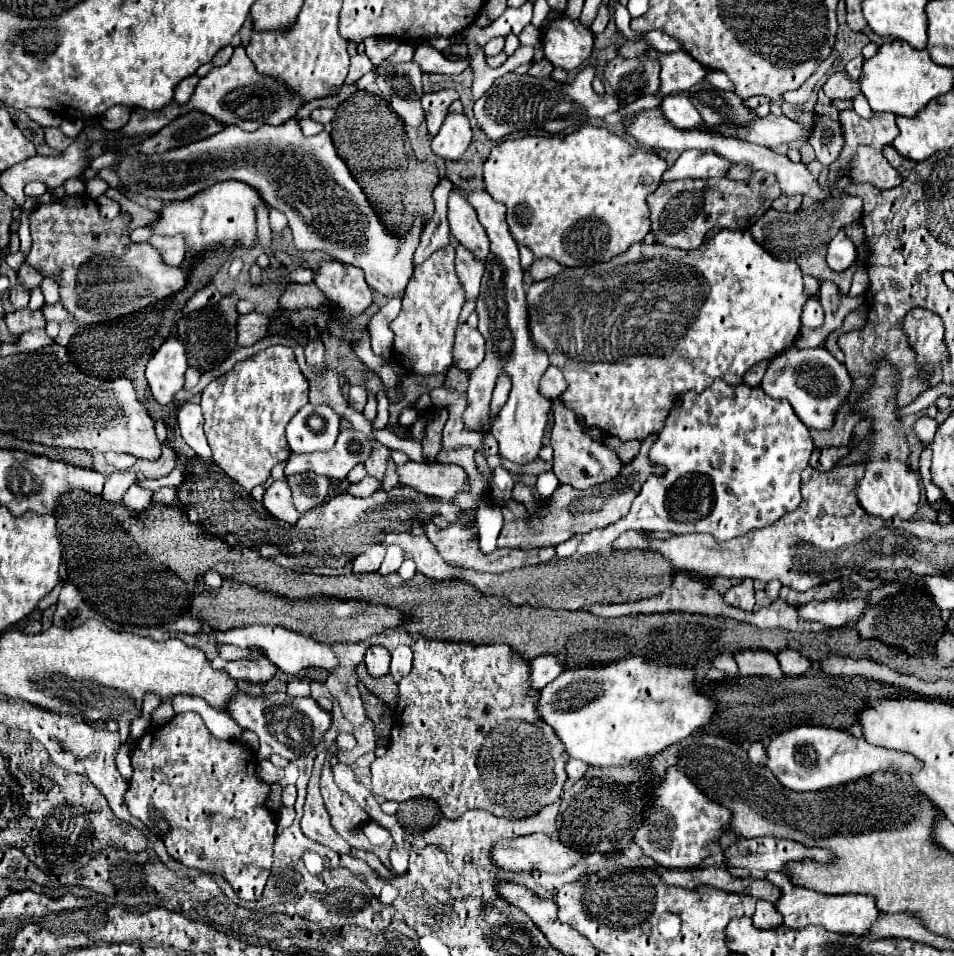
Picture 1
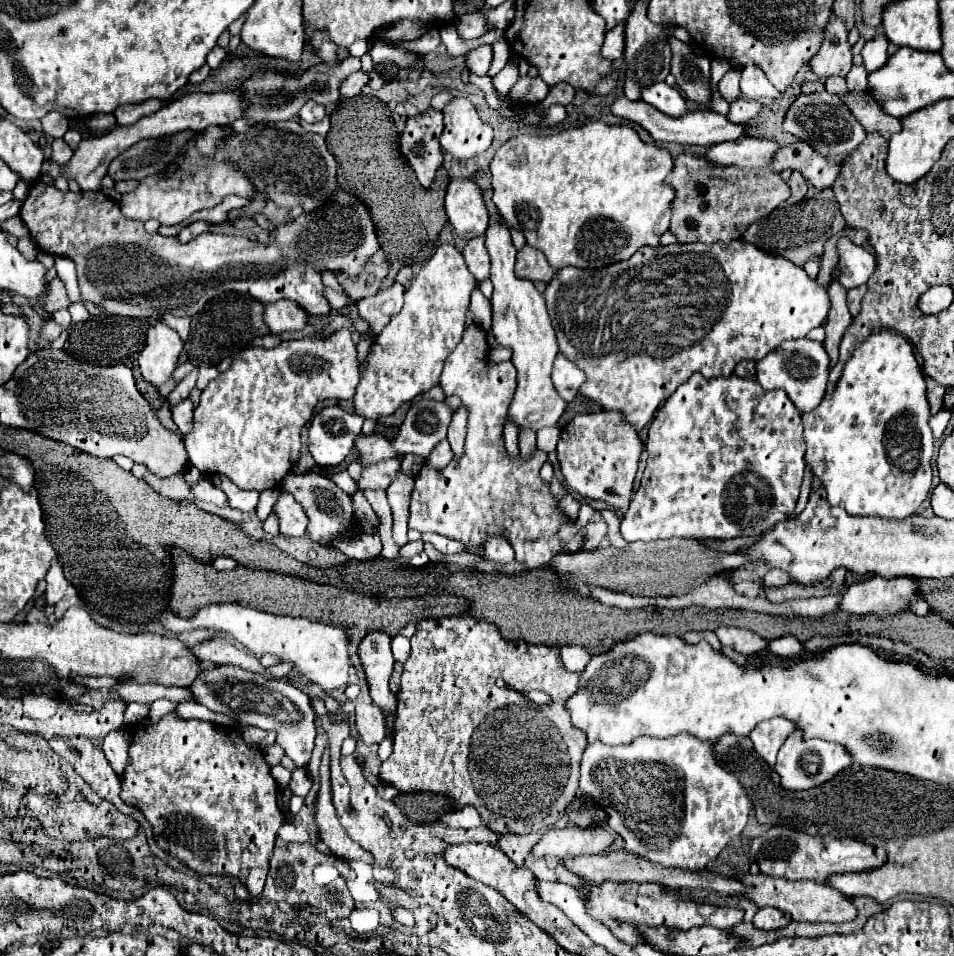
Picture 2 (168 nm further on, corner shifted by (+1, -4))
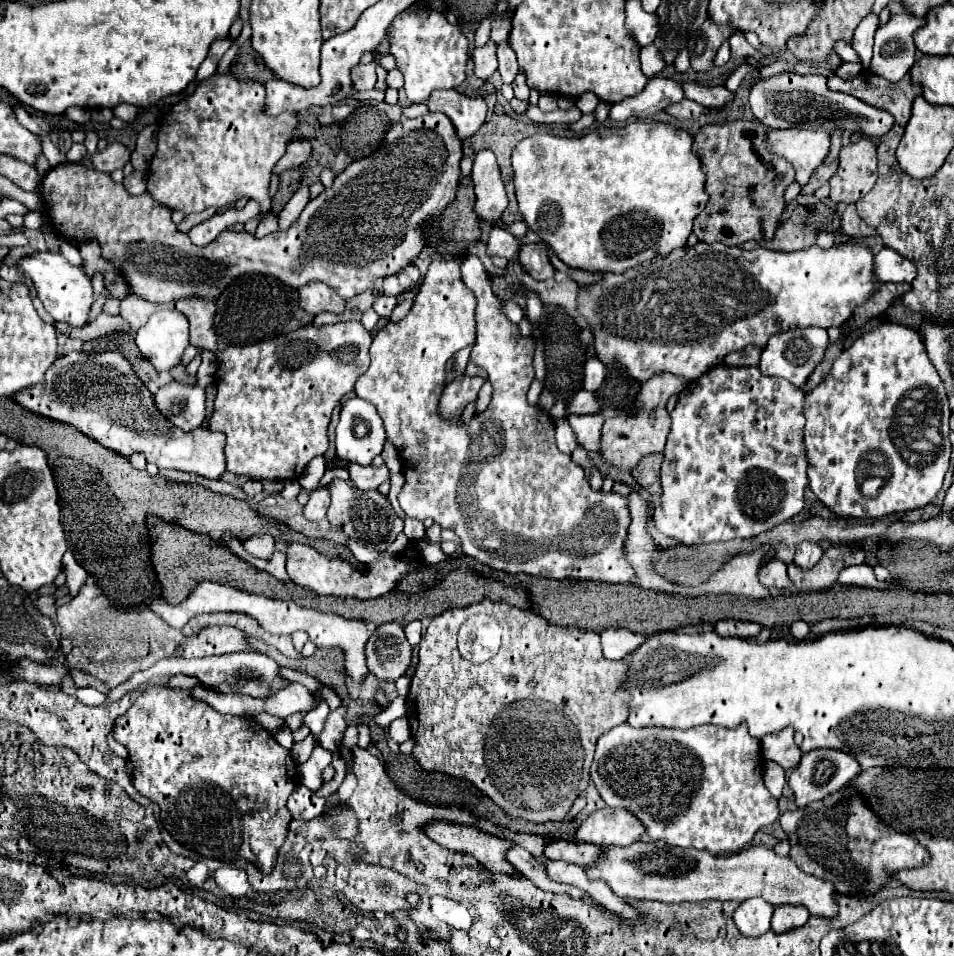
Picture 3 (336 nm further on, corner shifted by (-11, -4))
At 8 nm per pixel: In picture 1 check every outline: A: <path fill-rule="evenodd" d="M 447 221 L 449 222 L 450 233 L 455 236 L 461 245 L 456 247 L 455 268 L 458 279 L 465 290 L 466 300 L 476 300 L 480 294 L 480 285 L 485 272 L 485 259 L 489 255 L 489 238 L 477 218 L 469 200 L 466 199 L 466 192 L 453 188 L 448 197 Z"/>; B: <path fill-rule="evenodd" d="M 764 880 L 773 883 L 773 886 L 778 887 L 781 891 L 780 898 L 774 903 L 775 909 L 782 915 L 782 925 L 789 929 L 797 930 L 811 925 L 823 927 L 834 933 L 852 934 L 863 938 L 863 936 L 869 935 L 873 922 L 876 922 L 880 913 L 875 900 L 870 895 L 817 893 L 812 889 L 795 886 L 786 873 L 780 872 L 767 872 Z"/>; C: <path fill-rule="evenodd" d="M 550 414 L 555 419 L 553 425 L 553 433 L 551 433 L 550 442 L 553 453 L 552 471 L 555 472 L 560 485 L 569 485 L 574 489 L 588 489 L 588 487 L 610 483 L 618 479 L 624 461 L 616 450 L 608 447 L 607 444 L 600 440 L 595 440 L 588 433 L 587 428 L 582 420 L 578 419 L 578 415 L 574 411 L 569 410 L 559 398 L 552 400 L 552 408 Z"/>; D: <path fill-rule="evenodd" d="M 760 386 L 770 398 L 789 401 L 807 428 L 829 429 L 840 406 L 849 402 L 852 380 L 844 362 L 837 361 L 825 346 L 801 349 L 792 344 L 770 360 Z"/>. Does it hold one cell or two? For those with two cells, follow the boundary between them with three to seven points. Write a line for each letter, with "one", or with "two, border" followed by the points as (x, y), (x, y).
A: two, border (461, 246), (468, 248), (477, 258), (484, 260)
B: one
C: one
D: one

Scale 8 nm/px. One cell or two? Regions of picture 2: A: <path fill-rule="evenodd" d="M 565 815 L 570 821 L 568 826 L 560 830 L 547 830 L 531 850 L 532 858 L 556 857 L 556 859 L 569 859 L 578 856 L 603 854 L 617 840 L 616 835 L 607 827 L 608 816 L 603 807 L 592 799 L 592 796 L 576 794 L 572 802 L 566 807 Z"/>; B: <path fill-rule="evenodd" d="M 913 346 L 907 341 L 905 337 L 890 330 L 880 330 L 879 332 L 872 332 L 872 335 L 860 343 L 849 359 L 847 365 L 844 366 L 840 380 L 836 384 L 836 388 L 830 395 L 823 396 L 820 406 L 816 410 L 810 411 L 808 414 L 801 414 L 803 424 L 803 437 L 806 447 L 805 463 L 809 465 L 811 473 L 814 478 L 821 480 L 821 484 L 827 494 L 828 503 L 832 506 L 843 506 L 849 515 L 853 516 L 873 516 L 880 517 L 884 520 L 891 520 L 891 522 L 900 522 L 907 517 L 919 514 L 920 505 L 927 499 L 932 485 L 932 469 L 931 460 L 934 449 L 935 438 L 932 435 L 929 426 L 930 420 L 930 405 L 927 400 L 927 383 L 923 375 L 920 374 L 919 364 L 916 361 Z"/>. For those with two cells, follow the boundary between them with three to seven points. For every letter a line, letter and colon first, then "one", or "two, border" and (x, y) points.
A: two, border (568, 826), (594, 828), (604, 825), (606, 827)
B: one

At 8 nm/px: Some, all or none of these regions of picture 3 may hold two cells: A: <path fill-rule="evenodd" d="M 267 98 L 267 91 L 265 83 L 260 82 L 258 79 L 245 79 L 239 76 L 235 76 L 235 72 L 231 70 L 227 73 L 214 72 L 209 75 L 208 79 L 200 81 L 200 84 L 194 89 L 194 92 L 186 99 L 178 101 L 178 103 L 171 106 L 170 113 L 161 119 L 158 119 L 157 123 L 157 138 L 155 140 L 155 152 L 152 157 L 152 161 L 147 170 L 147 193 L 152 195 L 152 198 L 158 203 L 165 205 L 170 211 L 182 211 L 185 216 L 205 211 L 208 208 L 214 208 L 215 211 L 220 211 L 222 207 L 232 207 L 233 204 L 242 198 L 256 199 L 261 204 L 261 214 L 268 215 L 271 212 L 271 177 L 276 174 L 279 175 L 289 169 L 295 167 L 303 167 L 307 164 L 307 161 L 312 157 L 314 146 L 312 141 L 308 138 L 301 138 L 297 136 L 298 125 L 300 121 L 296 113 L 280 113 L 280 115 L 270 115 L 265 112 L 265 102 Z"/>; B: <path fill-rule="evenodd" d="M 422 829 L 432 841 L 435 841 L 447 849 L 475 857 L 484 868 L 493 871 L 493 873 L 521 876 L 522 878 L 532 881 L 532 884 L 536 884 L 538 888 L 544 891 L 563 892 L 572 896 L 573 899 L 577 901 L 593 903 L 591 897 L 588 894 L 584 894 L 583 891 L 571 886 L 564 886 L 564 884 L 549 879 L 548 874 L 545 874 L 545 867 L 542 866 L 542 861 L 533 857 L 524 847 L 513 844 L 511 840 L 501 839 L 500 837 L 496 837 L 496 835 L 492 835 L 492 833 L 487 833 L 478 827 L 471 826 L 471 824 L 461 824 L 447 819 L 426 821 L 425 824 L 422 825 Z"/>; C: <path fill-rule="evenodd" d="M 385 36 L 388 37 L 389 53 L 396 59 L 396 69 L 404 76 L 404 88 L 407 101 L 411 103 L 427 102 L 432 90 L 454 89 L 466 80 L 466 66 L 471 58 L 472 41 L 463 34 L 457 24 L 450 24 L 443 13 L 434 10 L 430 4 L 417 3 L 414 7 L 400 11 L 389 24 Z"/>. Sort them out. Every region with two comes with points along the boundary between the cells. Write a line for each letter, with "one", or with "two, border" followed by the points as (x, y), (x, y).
A: two, border (298, 137), (285, 148), (271, 169), (272, 175)
B: two, border (512, 844), (504, 851), (503, 858), (517, 875)
C: one

